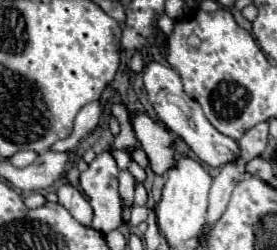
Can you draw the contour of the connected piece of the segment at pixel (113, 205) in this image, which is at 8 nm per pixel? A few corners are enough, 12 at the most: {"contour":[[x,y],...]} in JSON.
{"contour":[[109,151],[81,173],[95,211],[91,227],[121,225],[119,167]]}

